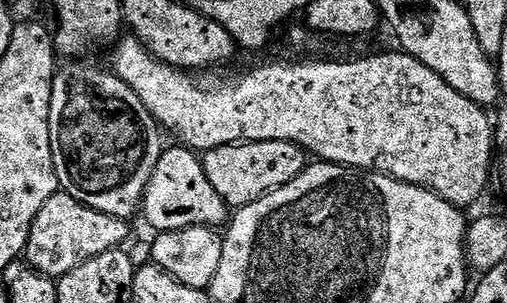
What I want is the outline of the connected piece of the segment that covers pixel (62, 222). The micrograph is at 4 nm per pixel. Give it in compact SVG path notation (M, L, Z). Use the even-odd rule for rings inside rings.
M58 191L53 197L46 199L46 207L42 207L42 211L38 211L38 219L34 219L26 250L27 264L47 277L65 277L70 271L74 271L74 267L86 263L92 257L121 248L128 237L128 225L127 220L94 211L78 203L78 199L68 193Z

